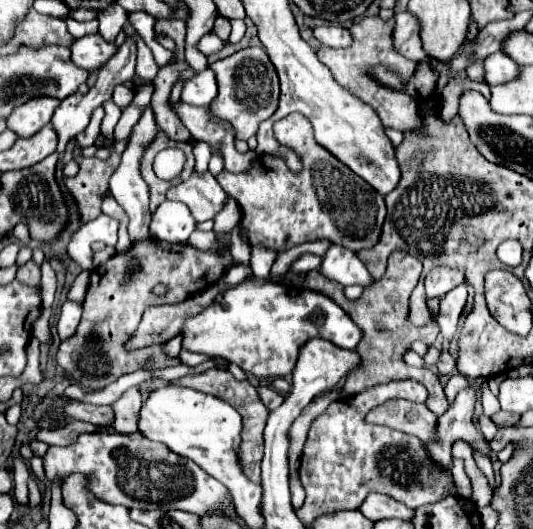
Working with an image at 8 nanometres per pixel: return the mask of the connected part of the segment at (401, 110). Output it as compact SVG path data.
M365 17L359 23L351 25L351 37L353 37L353 45L349 45L347 49L331 49L331 47L319 47L317 49L317 57L319 61L323 61L333 77L337 77L337 81L347 87L351 93L355 93L357 97L361 97L367 105L371 105L375 109L375 113L379 115L383 127L391 127L397 131L409 131L409 129L419 129L421 127L421 119L419 119L419 109L417 109L417 99L413 95L409 95L403 89L389 89L387 85L381 85L379 81L373 81L373 77L369 77L369 73L365 73L365 69L371 69L373 65L387 65L389 69L393 69L403 83L409 83L409 77L415 69L415 63L401 57L395 49L393 49L393 19L383 21L381 17Z

